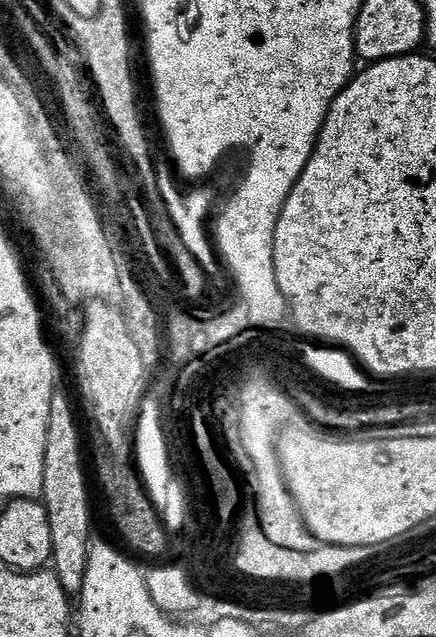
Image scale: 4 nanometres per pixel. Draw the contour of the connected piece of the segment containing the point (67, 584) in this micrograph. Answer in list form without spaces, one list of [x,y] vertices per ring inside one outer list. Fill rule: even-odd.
[[[63,394],[53,396],[50,402],[50,422],[46,430],[46,466],[42,470],[42,503],[50,518],[50,538],[52,539],[51,567],[62,582],[69,598],[79,597],[84,588],[88,567],[88,539],[92,536],[92,504],[88,501],[88,480],[84,477],[84,452],[80,449],[80,428],[72,413],[72,404]]]

